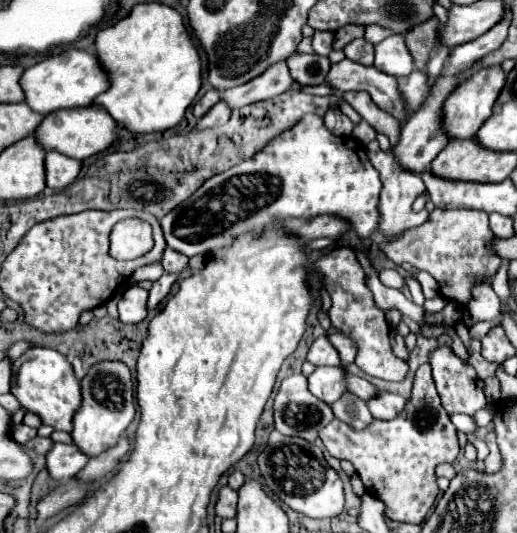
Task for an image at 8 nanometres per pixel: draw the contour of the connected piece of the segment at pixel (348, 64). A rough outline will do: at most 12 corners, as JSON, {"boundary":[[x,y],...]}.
{"boundary":[[346,58],[330,66],[336,92],[366,90],[384,112],[404,118],[396,78]]}

